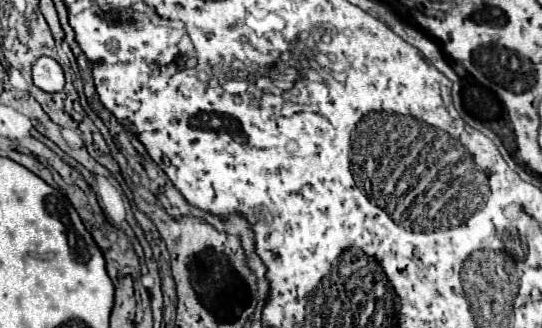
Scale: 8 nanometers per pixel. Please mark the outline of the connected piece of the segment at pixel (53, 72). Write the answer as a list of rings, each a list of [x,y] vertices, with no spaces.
[[[41,56],[33,64],[33,84],[45,92],[59,92],[65,86],[65,76],[61,66],[47,56]]]

